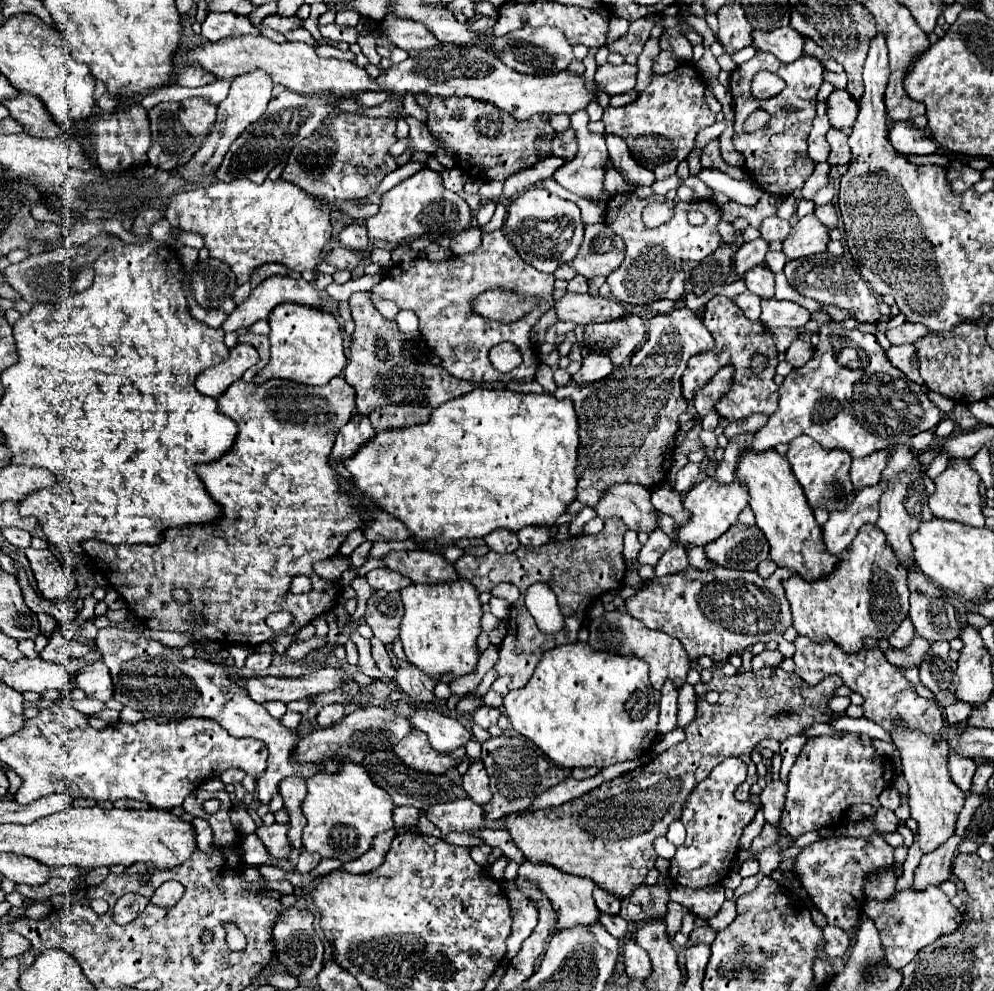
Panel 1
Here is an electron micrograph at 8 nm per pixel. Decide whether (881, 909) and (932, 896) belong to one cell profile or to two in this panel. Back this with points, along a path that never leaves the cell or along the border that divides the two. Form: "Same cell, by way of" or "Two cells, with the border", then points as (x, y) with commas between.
Same cell, by way of (906, 907)

